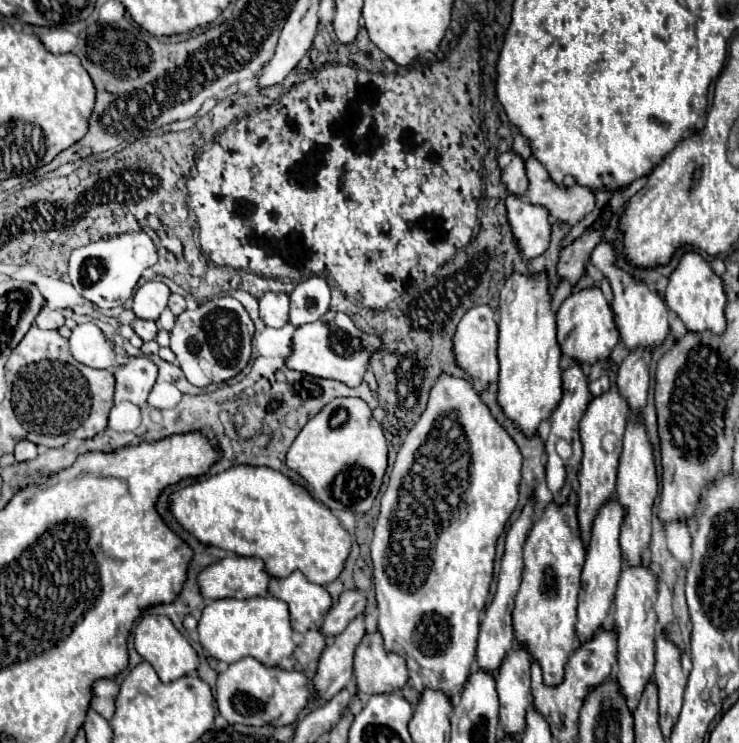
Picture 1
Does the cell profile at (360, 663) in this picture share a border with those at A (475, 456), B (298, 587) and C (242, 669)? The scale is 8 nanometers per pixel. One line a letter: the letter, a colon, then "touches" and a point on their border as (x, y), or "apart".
A: touches (393, 652)
B: apart
C: apart

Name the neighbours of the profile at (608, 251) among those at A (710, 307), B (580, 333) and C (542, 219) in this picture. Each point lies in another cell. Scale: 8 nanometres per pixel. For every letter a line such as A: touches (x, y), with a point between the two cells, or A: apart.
A: touches (666, 304)
B: touches (615, 322)
C: apart

